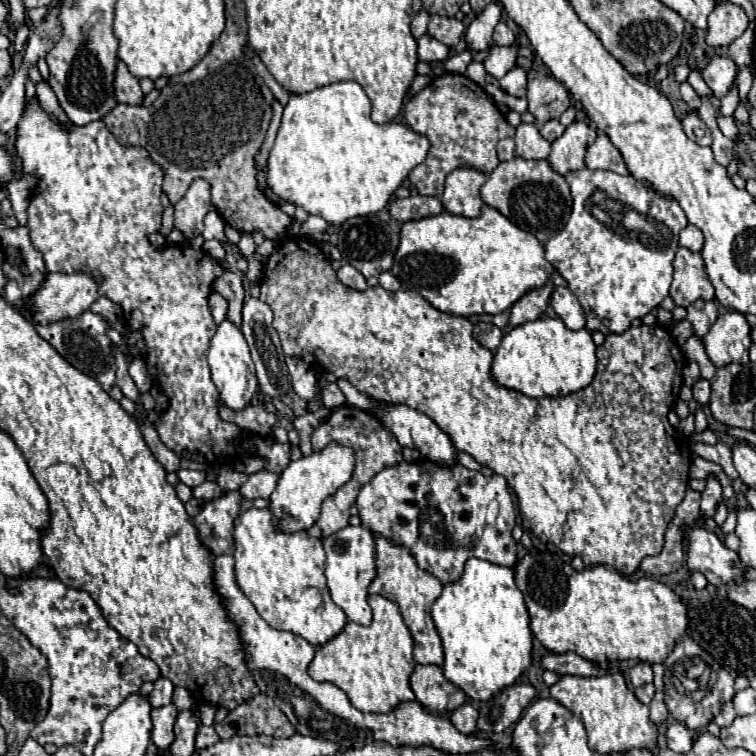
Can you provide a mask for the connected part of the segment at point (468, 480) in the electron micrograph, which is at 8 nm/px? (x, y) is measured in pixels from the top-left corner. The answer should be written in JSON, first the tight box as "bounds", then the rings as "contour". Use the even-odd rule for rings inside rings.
{"bounds":[357,461,517,583],"contour":[[[401,461],[397,465],[385,467],[369,483],[361,487],[357,495],[357,507],[363,527],[387,539],[403,543],[417,559],[419,567],[435,575],[441,583],[447,583],[447,579],[459,579],[459,575],[463,573],[463,563],[469,557],[487,559],[489,563],[499,563],[505,567],[515,565],[517,543],[511,537],[511,531],[515,527],[517,515],[507,481],[501,475],[493,473],[485,477],[481,471],[469,471],[459,463],[455,463],[453,467],[443,467],[431,461]]]}

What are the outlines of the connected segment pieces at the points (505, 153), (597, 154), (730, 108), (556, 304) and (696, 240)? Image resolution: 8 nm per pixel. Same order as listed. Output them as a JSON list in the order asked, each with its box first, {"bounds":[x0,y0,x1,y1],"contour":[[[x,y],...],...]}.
[{"bounds":[497,139,515,161],"contour":[[[501,139],[497,145],[497,153],[499,153],[499,161],[511,161],[515,157],[515,143],[513,139]]]},{"bounds":[585,133,629,175],"contour":[[[599,133],[595,143],[587,149],[585,163],[591,169],[607,169],[607,171],[615,171],[615,173],[621,173],[621,175],[629,173],[625,163],[623,163],[619,149],[603,133]]]},{"bounds":[719,83,739,115],"contour":[[[733,83],[733,87],[721,99],[721,111],[719,113],[721,115],[733,115],[737,105],[739,105],[739,91],[737,91],[737,83]]]},{"bounds":[549,287,585,329],"contour":[[[555,287],[551,293],[549,305],[569,329],[583,329],[585,327],[585,315],[579,305],[579,299],[567,287]]]},{"bounds":[679,225,703,251],"contour":[[[687,225],[683,231],[681,231],[681,239],[679,239],[679,245],[681,247],[687,247],[691,251],[701,251],[703,249],[703,233],[695,227],[695,225]]]}]

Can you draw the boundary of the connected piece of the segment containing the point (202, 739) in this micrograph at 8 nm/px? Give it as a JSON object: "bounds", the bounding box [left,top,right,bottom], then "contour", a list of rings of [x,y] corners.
{"bounds":[195,725,219,747],"contour":[[[201,725],[199,727],[199,733],[197,733],[197,741],[195,741],[195,747],[211,747],[211,743],[217,743],[219,741],[219,735],[215,731],[215,725],[211,727],[205,727]]]}

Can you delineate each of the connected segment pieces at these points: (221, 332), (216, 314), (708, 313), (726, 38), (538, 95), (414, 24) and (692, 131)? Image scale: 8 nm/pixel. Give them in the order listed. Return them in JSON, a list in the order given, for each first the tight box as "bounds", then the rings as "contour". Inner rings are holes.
[{"bounds":[207,321,259,411],"contour":[[[223,321],[217,327],[217,333],[211,339],[211,347],[209,347],[207,357],[209,357],[213,383],[219,391],[219,397],[225,403],[225,407],[229,407],[233,411],[245,409],[251,403],[253,395],[259,391],[259,385],[257,385],[255,367],[253,367],[253,361],[251,361],[251,355],[249,355],[247,341],[243,339],[243,333],[231,321]]]},{"bounds":[209,293,229,325],"contour":[[[219,293],[209,295],[209,309],[211,309],[211,315],[217,325],[227,317],[227,307],[229,307],[227,299],[223,299]]]},{"bounds":[687,299,717,339],"contour":[[[697,299],[695,303],[691,303],[687,307],[687,321],[691,321],[695,335],[699,339],[703,339],[703,335],[707,333],[707,327],[711,327],[711,323],[715,323],[715,319],[717,319],[717,307],[713,301]]]},{"bounds":[707,1,747,47],"contour":[[[721,1],[709,15],[709,29],[707,29],[707,45],[711,47],[725,47],[733,43],[743,31],[747,29],[747,15],[743,7],[731,3],[731,1]]]},{"bounds":[527,69,569,125],"contour":[[[533,69],[527,73],[527,111],[535,117],[535,123],[543,125],[551,119],[559,119],[559,115],[569,107],[567,89],[549,75],[539,75]]]},{"bounds":[411,11,429,39],"contour":[[[419,11],[413,21],[411,21],[411,33],[415,39],[419,39],[425,31],[427,31],[427,23],[429,23],[429,13],[427,11]]]},{"bounds":[683,113,711,145],"contour":[[[689,113],[683,119],[683,129],[689,139],[693,139],[699,145],[711,145],[711,133],[707,131],[707,125],[699,119],[697,113]]]}]

